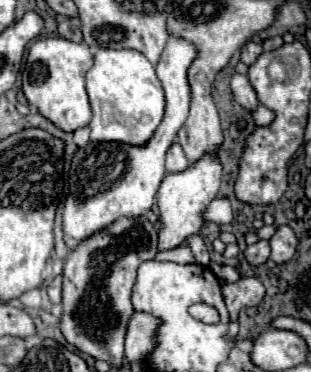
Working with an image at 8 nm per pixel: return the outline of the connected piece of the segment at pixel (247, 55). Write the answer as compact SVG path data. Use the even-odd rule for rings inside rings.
M250 40L244 48L242 48L242 62L246 64L246 66L250 66L250 64L254 64L256 62L256 58L262 54L262 44L258 42L258 40Z

